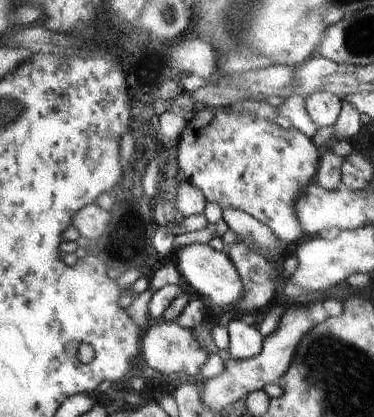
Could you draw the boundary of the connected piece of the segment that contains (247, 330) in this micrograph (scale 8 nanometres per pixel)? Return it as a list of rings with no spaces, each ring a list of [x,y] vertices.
[[[237,318],[229,321],[226,327],[230,336],[228,352],[233,359],[250,359],[262,351],[264,336],[254,325]]]

